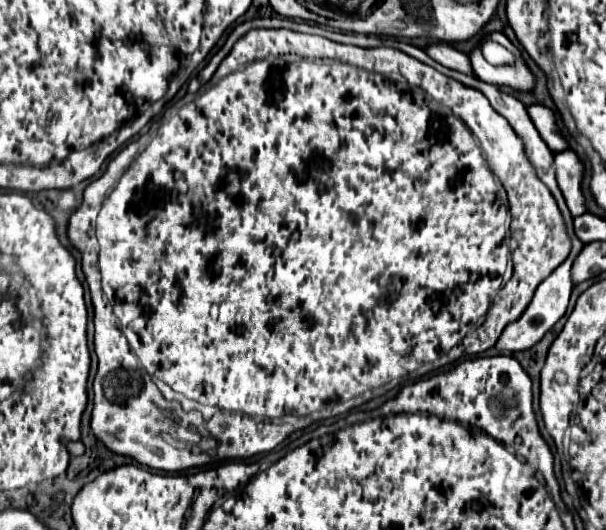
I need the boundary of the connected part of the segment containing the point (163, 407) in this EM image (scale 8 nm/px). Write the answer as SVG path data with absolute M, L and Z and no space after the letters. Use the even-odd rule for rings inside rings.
M291 30L247 32L237 40L229 58L225 58L225 66L227 64L233 72L213 85L215 88L208 86L203 94L187 93L165 109L155 140L147 133L129 142L109 162L105 174L85 188L83 202L69 216L67 224L67 238L81 254L81 266L95 310L95 354L99 366L93 380L91 432L111 452L129 456L153 470L181 472L209 462L251 458L261 452L271 452L291 432L360 407L405 382L408 376L421 376L453 364L459 358L493 348L503 328L519 320L525 312L537 286L571 252L571 238L563 216L549 188L537 178L537 172L525 154L523 140L515 134L509 122L487 104L487 98L481 92L443 76L435 68L399 50L343 46L318 35ZM95 248L101 248L99 288L103 288L103 300L99 300L99 304L95 304ZM509 258L513 260L513 276L501 288ZM154 378L167 382L185 398L201 402L205 411L208 404L227 410L223 422L221 416L205 420L208 415L197 409L185 410L181 403L179 406L177 402L167 402L157 390Z

